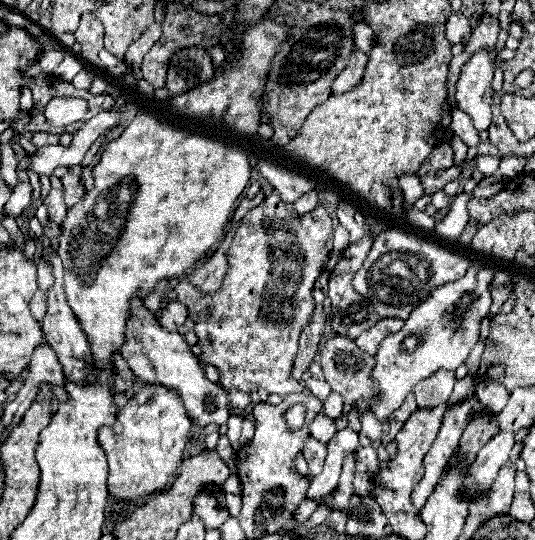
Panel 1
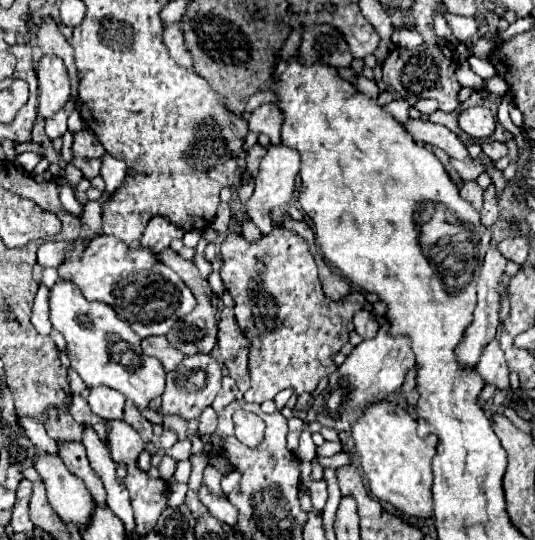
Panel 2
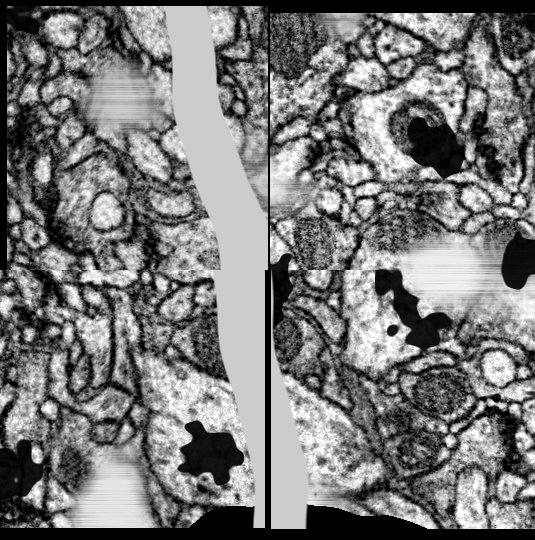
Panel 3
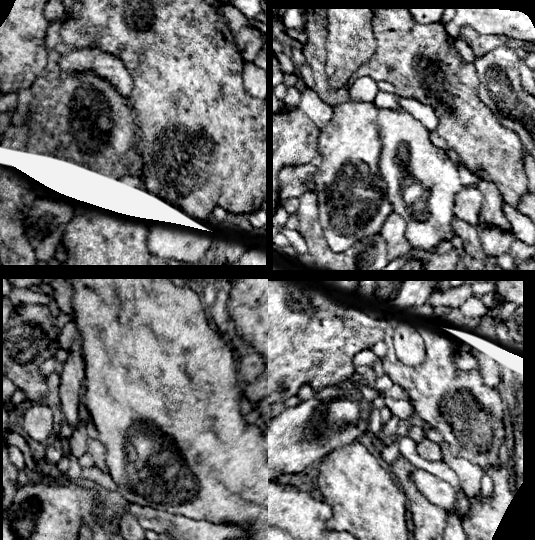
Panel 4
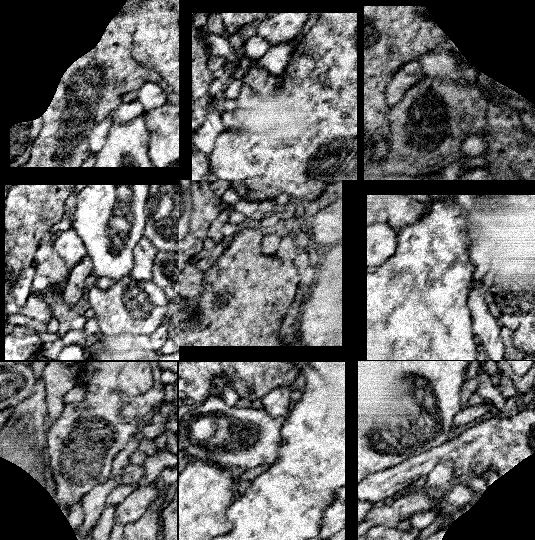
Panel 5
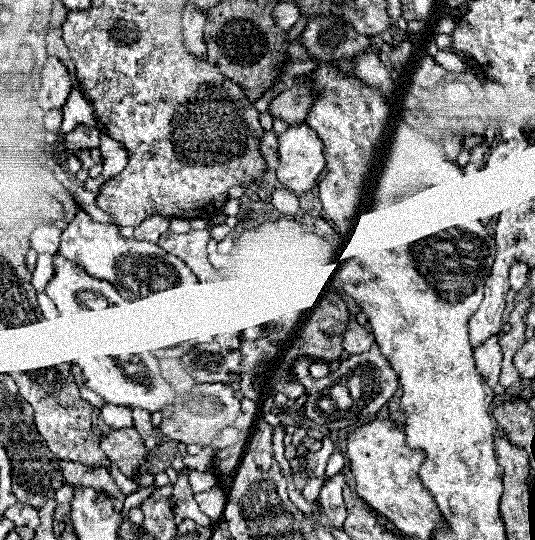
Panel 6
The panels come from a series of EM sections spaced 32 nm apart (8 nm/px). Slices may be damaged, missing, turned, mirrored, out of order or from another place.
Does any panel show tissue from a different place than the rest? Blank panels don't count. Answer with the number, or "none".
3

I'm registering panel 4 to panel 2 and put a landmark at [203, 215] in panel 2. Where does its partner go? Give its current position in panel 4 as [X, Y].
[246, 201]

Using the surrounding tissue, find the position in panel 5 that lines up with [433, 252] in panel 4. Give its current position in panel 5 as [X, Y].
[112, 288]

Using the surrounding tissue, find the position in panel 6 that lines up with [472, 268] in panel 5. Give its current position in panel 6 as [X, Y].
[381, 88]

